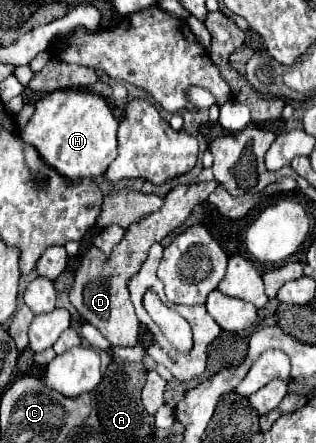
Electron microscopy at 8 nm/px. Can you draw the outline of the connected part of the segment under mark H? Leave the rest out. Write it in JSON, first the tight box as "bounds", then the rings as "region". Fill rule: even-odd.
{"bounds":[19,89,117,181],"region":[[[61,89],[43,95],[19,135],[23,143],[31,145],[67,181],[99,177],[117,157],[117,119],[111,107],[103,97],[81,89]]]}

